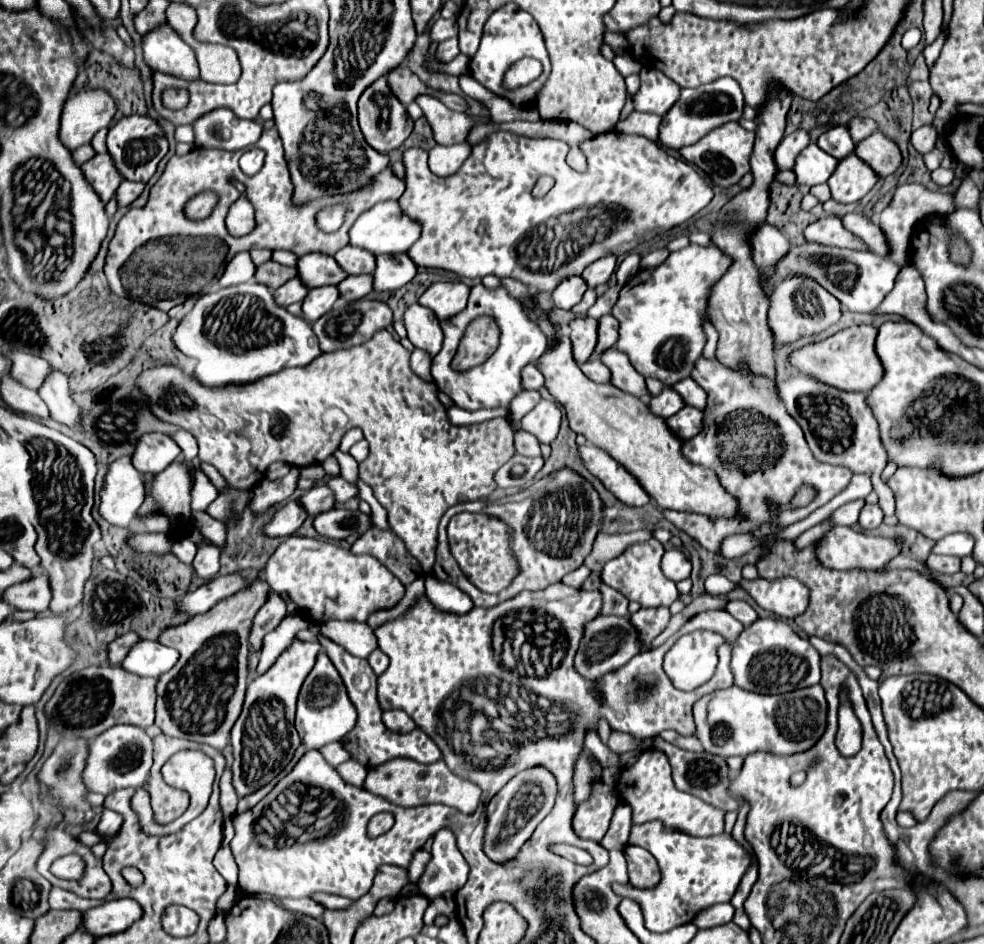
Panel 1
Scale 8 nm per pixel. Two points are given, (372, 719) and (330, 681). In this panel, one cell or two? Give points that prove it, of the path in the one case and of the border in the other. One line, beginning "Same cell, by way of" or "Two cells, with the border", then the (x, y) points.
Two cells, with the border (326, 654), (340, 673), (348, 691), (348, 696), (357, 710), (356, 725), (347, 734)

